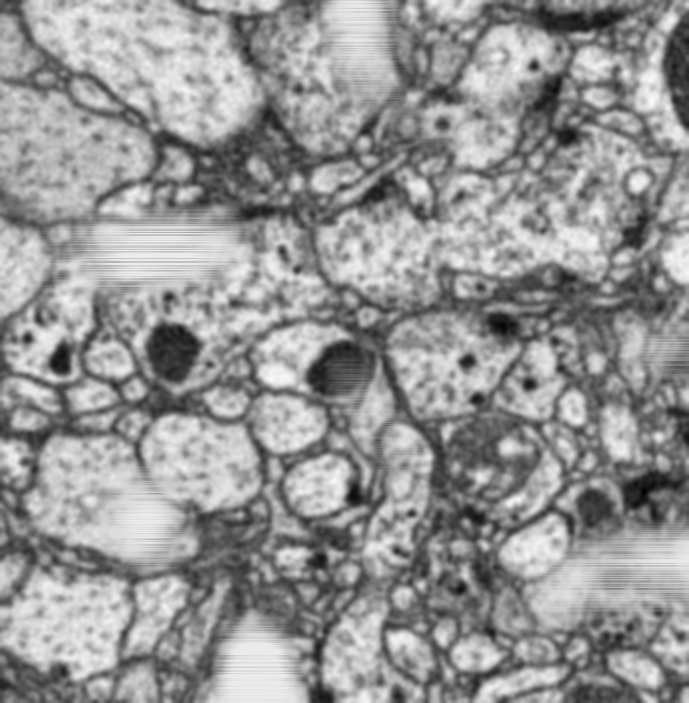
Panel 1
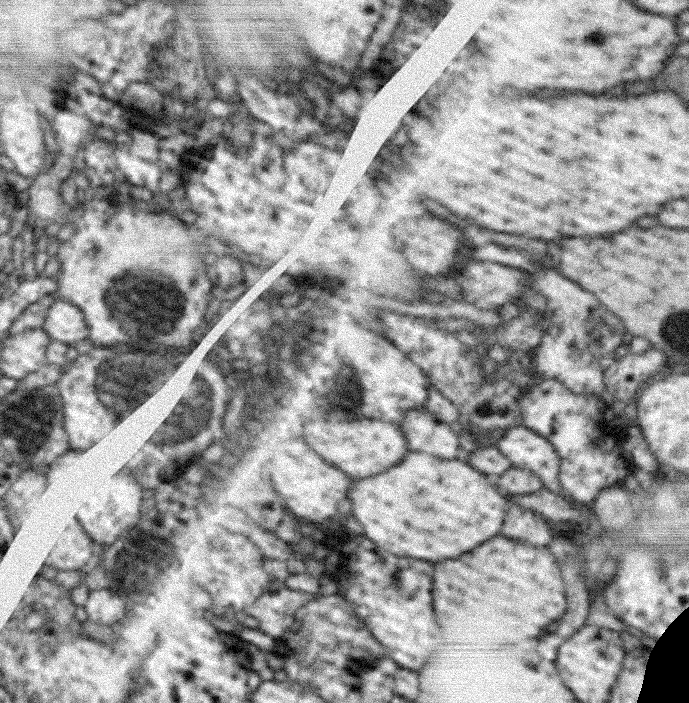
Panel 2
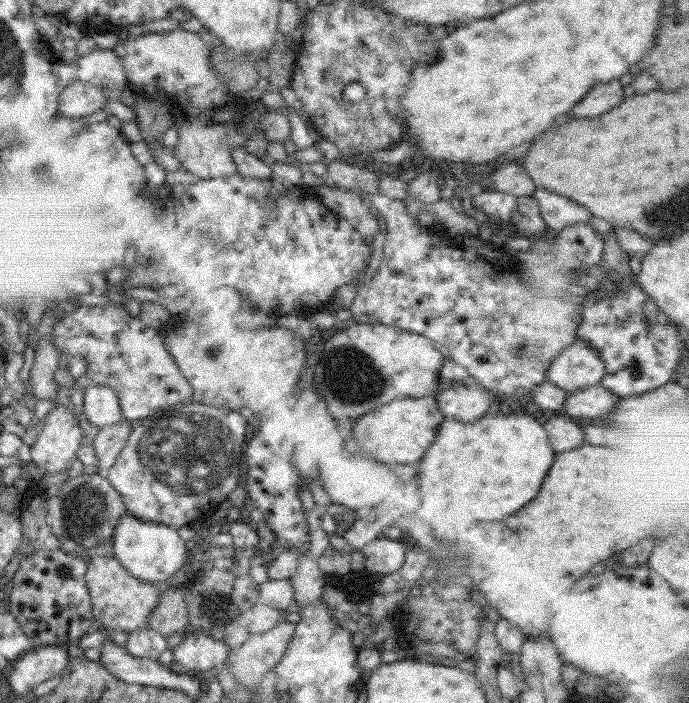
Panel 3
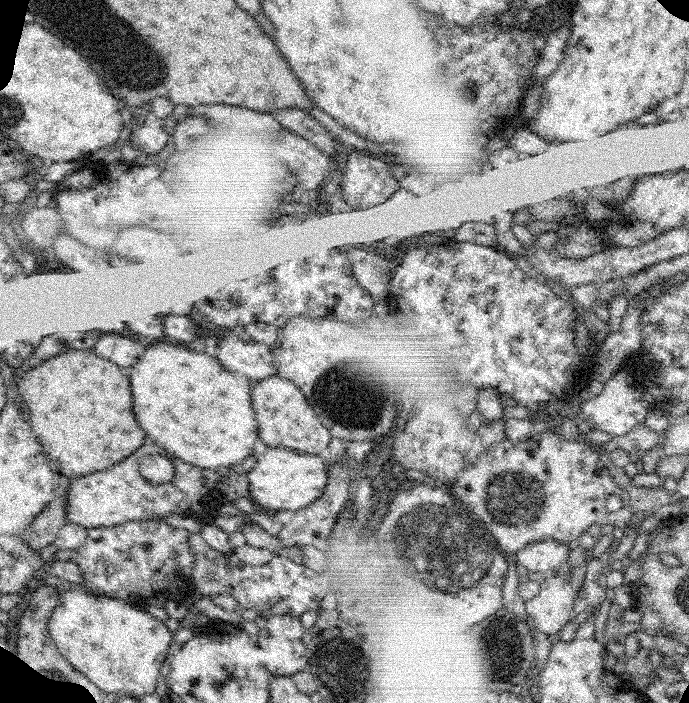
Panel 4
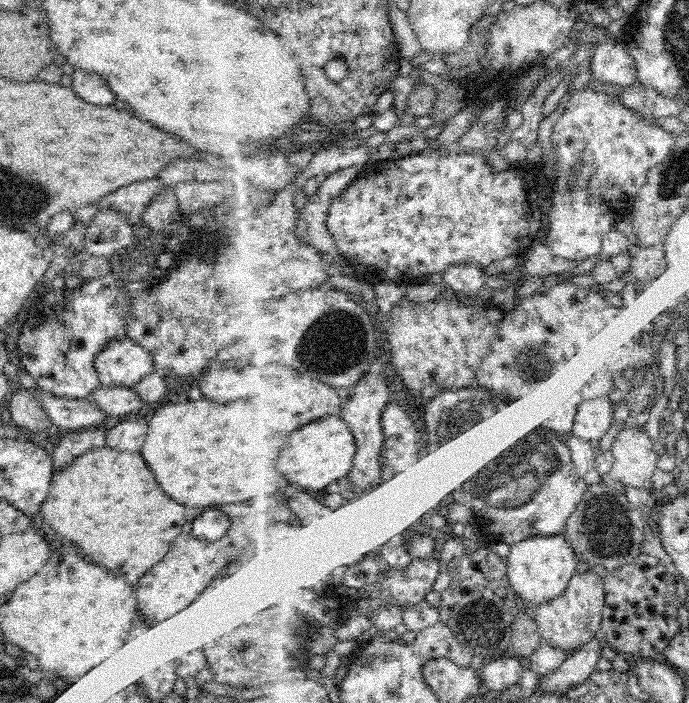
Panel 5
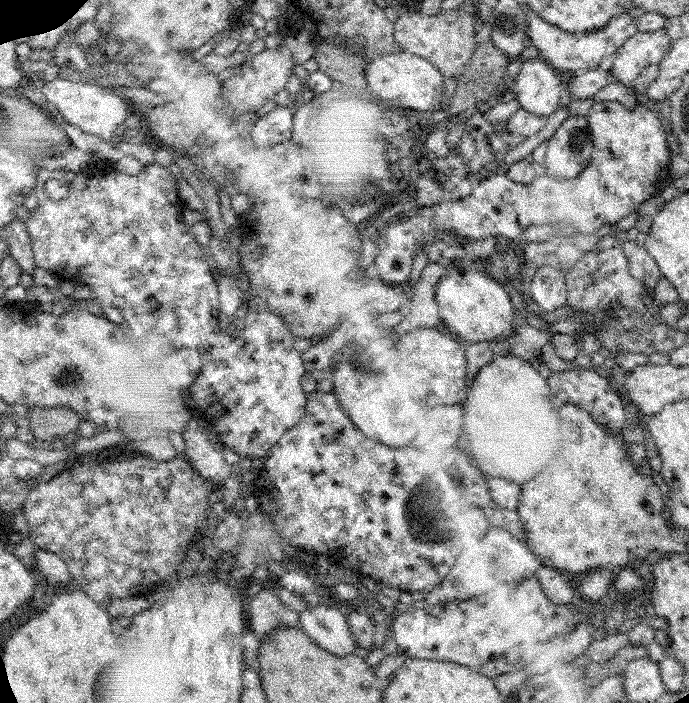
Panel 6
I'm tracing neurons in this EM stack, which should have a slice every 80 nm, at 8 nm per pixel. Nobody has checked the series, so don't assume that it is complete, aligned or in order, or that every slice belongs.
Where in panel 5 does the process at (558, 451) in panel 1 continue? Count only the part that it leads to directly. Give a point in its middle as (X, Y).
(584, 458)

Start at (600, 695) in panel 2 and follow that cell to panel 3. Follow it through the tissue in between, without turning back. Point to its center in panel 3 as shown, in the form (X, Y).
(672, 559)

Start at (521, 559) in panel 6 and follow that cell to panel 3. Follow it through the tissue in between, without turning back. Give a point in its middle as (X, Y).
(594, 401)

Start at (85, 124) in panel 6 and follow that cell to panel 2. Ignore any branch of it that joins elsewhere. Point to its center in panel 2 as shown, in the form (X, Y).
(20, 137)

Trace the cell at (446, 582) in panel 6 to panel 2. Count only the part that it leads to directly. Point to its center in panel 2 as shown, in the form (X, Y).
(523, 449)

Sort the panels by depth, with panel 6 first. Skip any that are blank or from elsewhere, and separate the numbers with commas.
6, 1, 3, 5, 4, 2

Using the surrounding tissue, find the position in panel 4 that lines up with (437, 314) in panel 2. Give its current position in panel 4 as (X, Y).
(332, 264)

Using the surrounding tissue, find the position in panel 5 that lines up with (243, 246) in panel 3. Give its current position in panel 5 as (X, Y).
(440, 217)

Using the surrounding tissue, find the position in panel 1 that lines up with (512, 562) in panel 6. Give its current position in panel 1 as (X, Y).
(69, 397)

